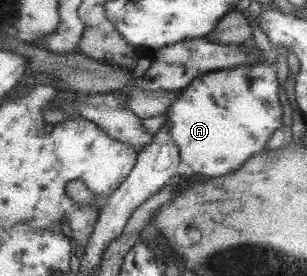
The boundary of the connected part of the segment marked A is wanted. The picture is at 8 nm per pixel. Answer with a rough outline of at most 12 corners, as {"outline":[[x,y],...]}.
{"outline":[[267,62],[192,78],[163,124],[180,161],[239,170],[282,126]]}

